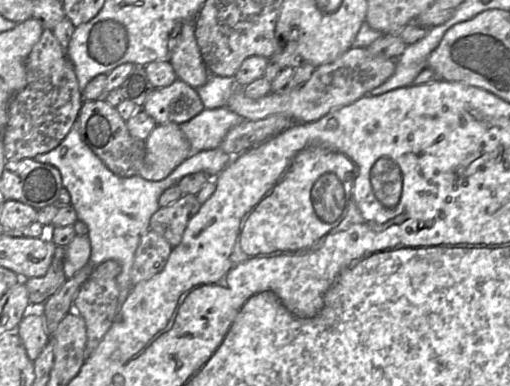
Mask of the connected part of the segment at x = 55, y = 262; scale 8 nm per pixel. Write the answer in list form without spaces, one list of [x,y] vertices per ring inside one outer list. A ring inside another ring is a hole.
[[[56,246],[47,273],[42,277],[23,279],[27,287],[31,310],[41,308],[44,302],[66,282],[64,274],[65,248]]]

